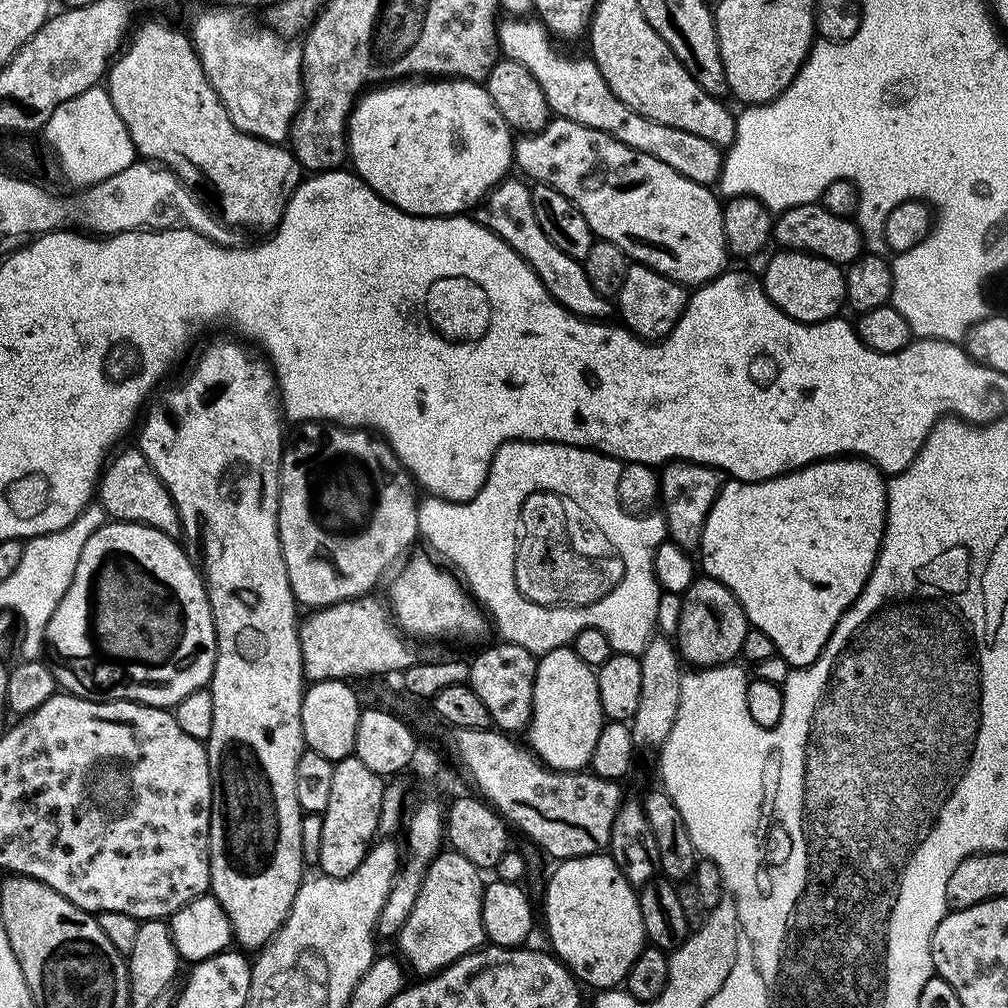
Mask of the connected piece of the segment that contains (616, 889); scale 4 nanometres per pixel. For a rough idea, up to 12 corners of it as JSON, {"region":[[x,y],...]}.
{"region":[[607,854],[544,888],[556,959],[612,990],[646,947],[637,889]]}

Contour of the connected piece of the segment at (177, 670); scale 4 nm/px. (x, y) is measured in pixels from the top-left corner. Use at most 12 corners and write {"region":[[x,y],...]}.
{"region":[[106,522],[48,623],[56,683],[171,709],[216,665],[201,573]]}

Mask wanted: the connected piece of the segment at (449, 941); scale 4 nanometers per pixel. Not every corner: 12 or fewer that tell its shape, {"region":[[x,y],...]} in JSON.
{"region":[[428,864],[394,937],[417,977],[485,947],[481,868]]}

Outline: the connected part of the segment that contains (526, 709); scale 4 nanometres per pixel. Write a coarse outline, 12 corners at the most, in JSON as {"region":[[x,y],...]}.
{"region":[[495,642],[468,665],[491,727],[532,720],[537,657]]}

